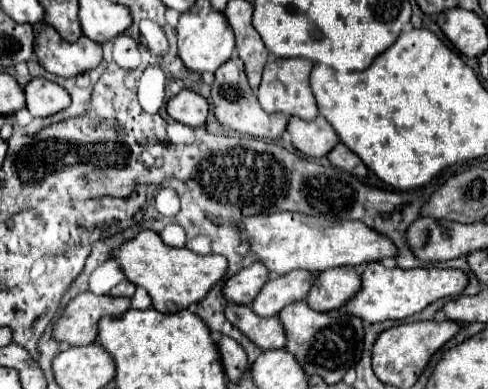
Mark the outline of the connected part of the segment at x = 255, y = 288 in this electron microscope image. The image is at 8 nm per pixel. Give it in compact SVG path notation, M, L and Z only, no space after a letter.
M254 261L250 267L244 267L240 273L226 281L224 295L238 305L250 305L254 297L262 291L262 287L268 283L268 279L270 271L260 261Z

